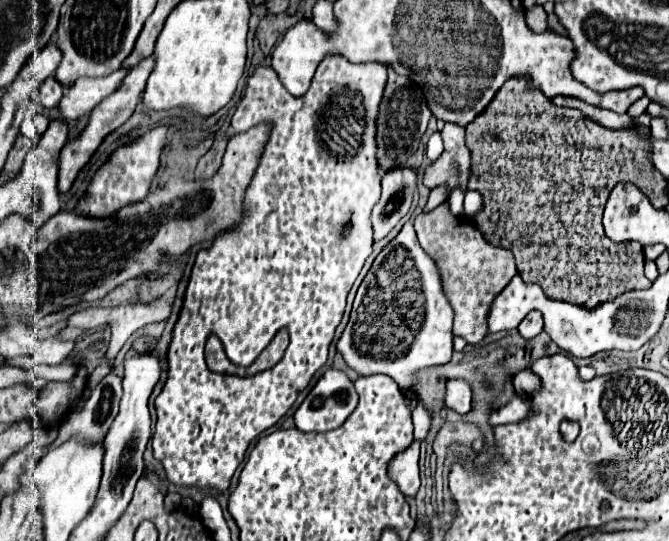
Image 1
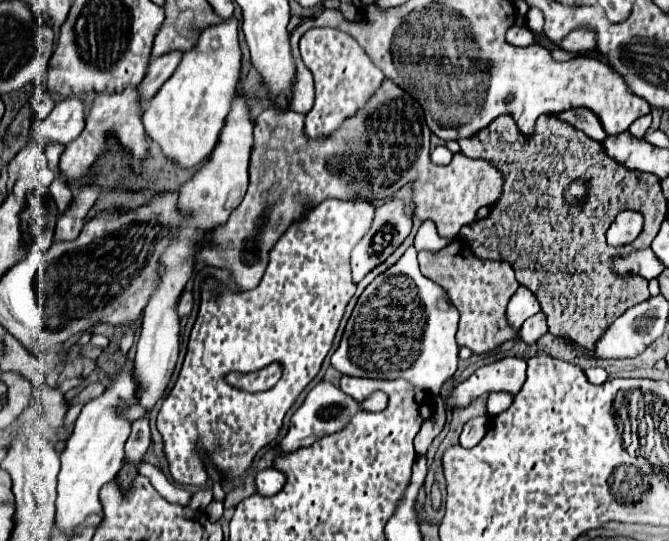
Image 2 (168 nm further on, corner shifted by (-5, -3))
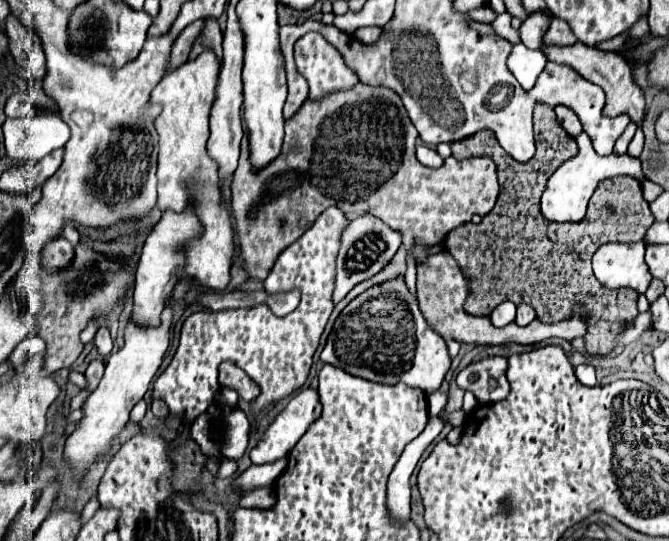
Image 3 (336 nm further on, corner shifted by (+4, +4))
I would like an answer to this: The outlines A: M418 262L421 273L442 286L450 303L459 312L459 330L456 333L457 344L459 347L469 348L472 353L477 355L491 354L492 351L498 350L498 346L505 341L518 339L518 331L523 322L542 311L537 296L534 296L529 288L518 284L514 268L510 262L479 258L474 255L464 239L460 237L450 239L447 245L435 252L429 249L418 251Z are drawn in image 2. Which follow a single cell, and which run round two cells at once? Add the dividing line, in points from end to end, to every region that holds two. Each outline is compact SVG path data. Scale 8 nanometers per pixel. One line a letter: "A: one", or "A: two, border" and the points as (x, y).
A: two, border (519, 284), (505, 307), (506, 321), (517, 331)

